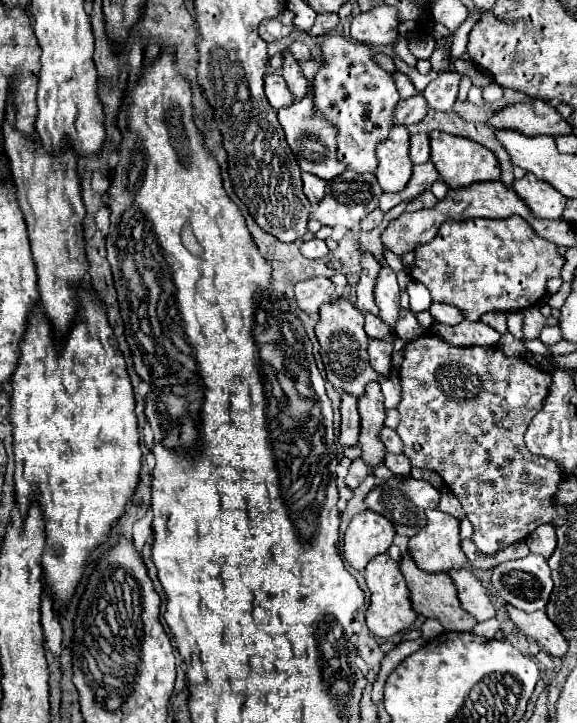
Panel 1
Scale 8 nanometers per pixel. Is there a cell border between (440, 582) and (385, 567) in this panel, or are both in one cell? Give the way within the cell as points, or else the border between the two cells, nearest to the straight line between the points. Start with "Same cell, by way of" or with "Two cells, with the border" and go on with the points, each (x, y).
Two cells, with the border (399, 564), (400, 569), (404, 574), (404, 579), (408, 584), (408, 589), (410, 589), (414, 611), (416, 611), (416, 613), (418, 614)

